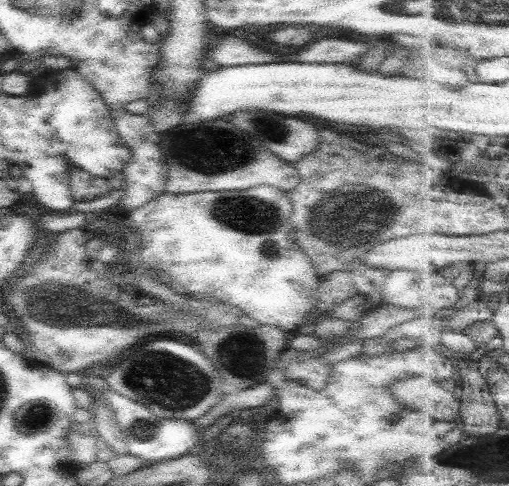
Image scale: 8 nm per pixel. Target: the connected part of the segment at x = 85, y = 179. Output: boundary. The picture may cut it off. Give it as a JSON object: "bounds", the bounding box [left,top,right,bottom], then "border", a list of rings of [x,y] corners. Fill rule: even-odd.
{"bounds":[69,167,112,202],"border":[[[71,167],[69,171],[69,188],[74,202],[92,201],[112,189],[106,177],[93,177],[83,169]]]}

